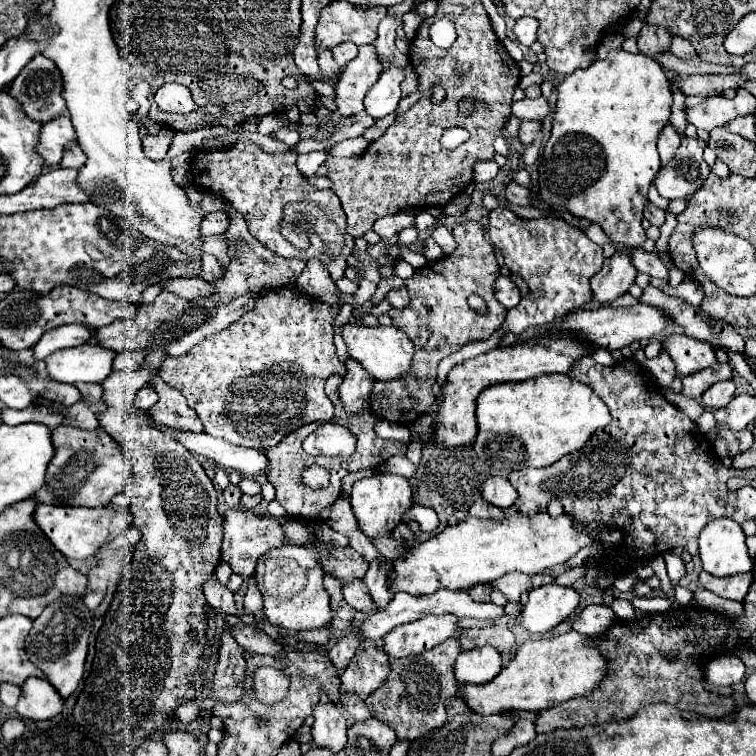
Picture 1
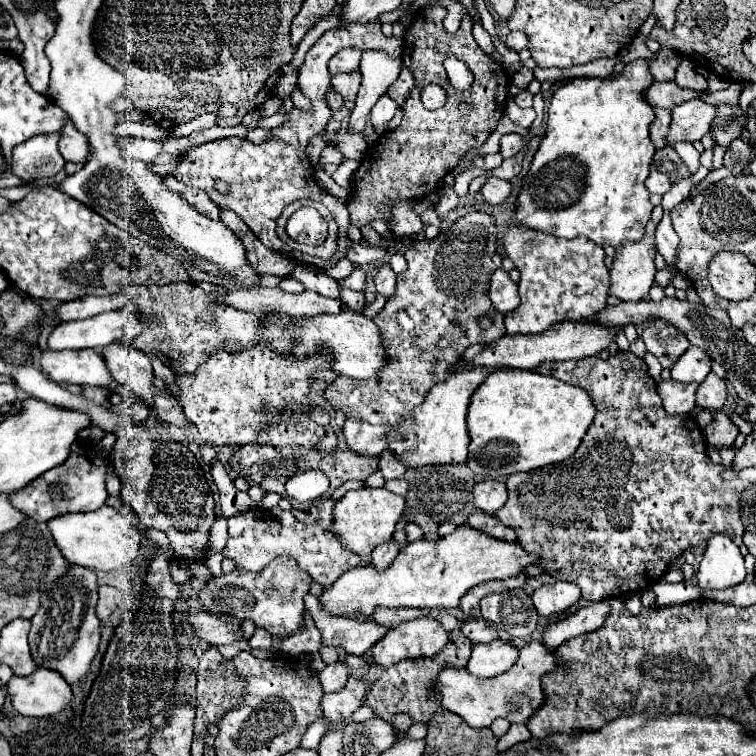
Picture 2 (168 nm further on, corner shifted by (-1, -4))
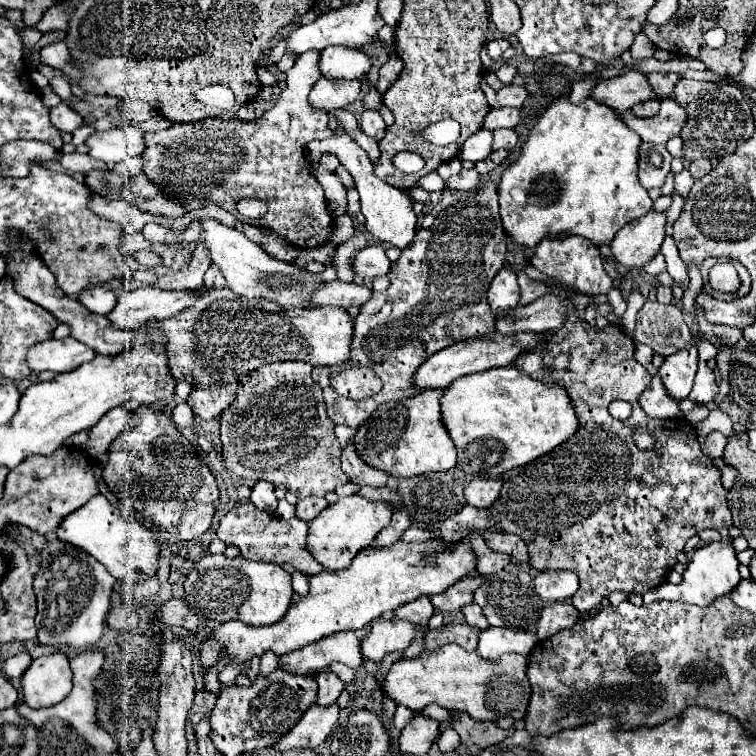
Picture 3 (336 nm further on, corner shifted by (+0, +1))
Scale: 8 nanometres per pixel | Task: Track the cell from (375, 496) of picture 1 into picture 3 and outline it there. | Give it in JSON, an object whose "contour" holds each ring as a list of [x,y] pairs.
{"contour":[[[358,494],[340,498],[336,504],[322,510],[312,522],[308,522],[308,536],[306,546],[308,552],[320,562],[326,570],[336,572],[350,566],[354,556],[372,544],[376,534],[390,524],[392,506],[384,502],[370,502]]]}

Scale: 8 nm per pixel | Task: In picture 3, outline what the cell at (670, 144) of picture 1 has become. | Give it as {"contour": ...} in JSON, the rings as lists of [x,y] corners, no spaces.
{"contour":[[[646,100],[646,102],[640,102],[640,104],[632,106],[632,112],[634,112],[636,116],[648,118],[648,116],[656,116],[658,108],[660,108],[660,102],[658,102],[658,100]]]}

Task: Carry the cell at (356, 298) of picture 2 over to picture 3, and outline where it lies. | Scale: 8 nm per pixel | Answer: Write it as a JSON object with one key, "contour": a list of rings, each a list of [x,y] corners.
{"contour":[[[356,233],[347,242],[338,247],[336,252],[336,272],[338,272],[338,280],[352,282],[352,278],[354,278],[354,272],[350,268],[352,257],[367,245],[364,235]]]}

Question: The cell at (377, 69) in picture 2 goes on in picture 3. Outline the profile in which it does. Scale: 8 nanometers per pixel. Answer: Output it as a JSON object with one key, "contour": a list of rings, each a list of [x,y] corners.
{"contour":[[[338,132],[336,136],[332,138],[324,138],[324,140],[318,140],[318,142],[310,142],[306,146],[306,158],[308,162],[314,166],[318,164],[320,156],[322,154],[336,154],[340,164],[352,174],[354,182],[356,182],[356,190],[360,194],[360,204],[362,204],[362,214],[366,218],[364,226],[366,230],[374,236],[374,240],[378,242],[388,242],[400,250],[408,248],[412,244],[412,238],[416,234],[416,214],[412,212],[412,204],[410,204],[410,198],[406,192],[402,190],[396,190],[394,186],[386,184],[384,180],[380,180],[376,174],[374,174],[374,166],[372,162],[368,160],[366,152],[356,144],[352,142],[350,134],[346,132]]]}

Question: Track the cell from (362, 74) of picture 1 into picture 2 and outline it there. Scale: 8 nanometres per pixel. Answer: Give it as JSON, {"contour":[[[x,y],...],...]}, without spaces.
{"contour":[[[351,71],[351,73],[339,73],[333,75],[331,79],[331,87],[337,89],[345,101],[355,101],[357,99],[357,91],[361,85],[361,73],[359,71]]]}

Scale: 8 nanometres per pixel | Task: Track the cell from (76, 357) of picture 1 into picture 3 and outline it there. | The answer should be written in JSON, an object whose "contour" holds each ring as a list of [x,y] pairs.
{"contour":[[[68,336],[62,340],[50,338],[46,342],[34,344],[28,350],[26,362],[32,372],[50,370],[50,372],[62,374],[62,372],[76,370],[84,362],[92,362],[94,356],[96,356],[96,352],[92,352],[92,348],[88,348],[86,344],[76,342],[74,338]]]}

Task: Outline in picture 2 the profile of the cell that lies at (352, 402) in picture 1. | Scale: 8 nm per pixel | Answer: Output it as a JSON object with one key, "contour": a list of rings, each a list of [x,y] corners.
{"contour":[[[353,417],[345,419],[345,441],[347,447],[361,453],[361,455],[379,455],[389,445],[389,427],[369,425],[367,421],[359,421]]]}

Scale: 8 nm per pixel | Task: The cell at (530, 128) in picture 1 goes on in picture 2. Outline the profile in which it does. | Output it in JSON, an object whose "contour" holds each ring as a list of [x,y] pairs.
{"contour":[[[511,133],[511,135],[505,135],[501,139],[501,155],[507,159],[507,157],[515,157],[527,143],[527,137],[519,135],[519,133]]]}

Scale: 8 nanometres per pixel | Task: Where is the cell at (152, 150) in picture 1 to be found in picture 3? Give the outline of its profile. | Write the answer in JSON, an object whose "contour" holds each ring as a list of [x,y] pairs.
{"contour":[[[134,126],[112,128],[90,134],[84,144],[90,148],[88,154],[92,158],[98,158],[108,166],[116,166],[118,162],[140,156],[144,152],[144,134]]]}

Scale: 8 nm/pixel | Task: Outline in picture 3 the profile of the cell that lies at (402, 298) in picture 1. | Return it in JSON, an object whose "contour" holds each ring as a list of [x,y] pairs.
{"contour":[[[372,244],[362,248],[354,258],[354,272],[364,278],[378,278],[386,276],[390,270],[390,260],[384,254],[384,248],[380,244]]]}

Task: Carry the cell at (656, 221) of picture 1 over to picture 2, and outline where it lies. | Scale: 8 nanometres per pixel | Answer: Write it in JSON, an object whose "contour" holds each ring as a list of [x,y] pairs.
{"contour":[[[663,215],[661,223],[657,225],[657,231],[655,231],[655,247],[665,257],[667,263],[673,263],[677,245],[679,245],[679,237],[677,237],[675,229],[671,227],[670,216]]]}

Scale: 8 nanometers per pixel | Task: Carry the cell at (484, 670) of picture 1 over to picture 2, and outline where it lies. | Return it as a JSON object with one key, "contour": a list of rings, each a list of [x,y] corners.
{"contour":[[[497,639],[493,643],[473,645],[471,659],[467,663],[467,671],[475,677],[497,677],[505,673],[519,657],[517,647]]]}

